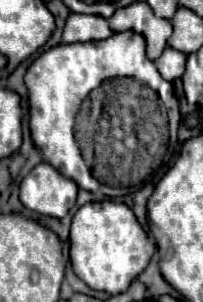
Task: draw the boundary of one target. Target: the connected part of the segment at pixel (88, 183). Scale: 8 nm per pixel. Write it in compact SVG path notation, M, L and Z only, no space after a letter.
M134 30L116 32L106 40L98 42L76 42L76 44L58 44L46 52L42 52L32 66L28 68L24 82L28 86L28 102L30 102L30 132L34 144L42 150L42 156L46 162L50 162L60 174L66 174L66 178L74 180L79 190L85 190L92 194L92 201L99 202L104 198L116 198L131 193L132 188L110 187L102 184L92 176L90 168L86 166L80 148L74 140L74 118L82 104L82 100L100 86L100 82L114 77L130 77L148 84L152 90L158 92L160 100L166 106L169 123L168 153L173 154L178 144L178 129L181 124L179 101L170 82L166 82L152 60L144 54L146 40L142 34Z

